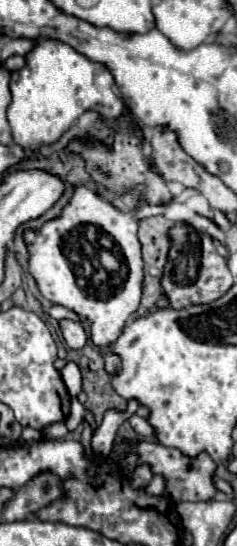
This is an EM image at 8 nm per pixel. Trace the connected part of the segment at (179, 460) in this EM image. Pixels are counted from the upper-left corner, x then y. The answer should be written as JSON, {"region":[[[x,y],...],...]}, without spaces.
{"region":[[[130,443],[130,451],[138,451],[140,459],[152,467],[152,473],[160,473],[166,477],[168,487],[164,491],[164,497],[170,499],[172,503],[180,501],[206,501],[212,499],[216,493],[216,487],[212,485],[212,475],[216,469],[216,463],[206,455],[200,453],[196,459],[190,459],[182,455],[178,449],[164,447],[160,443]]]}

